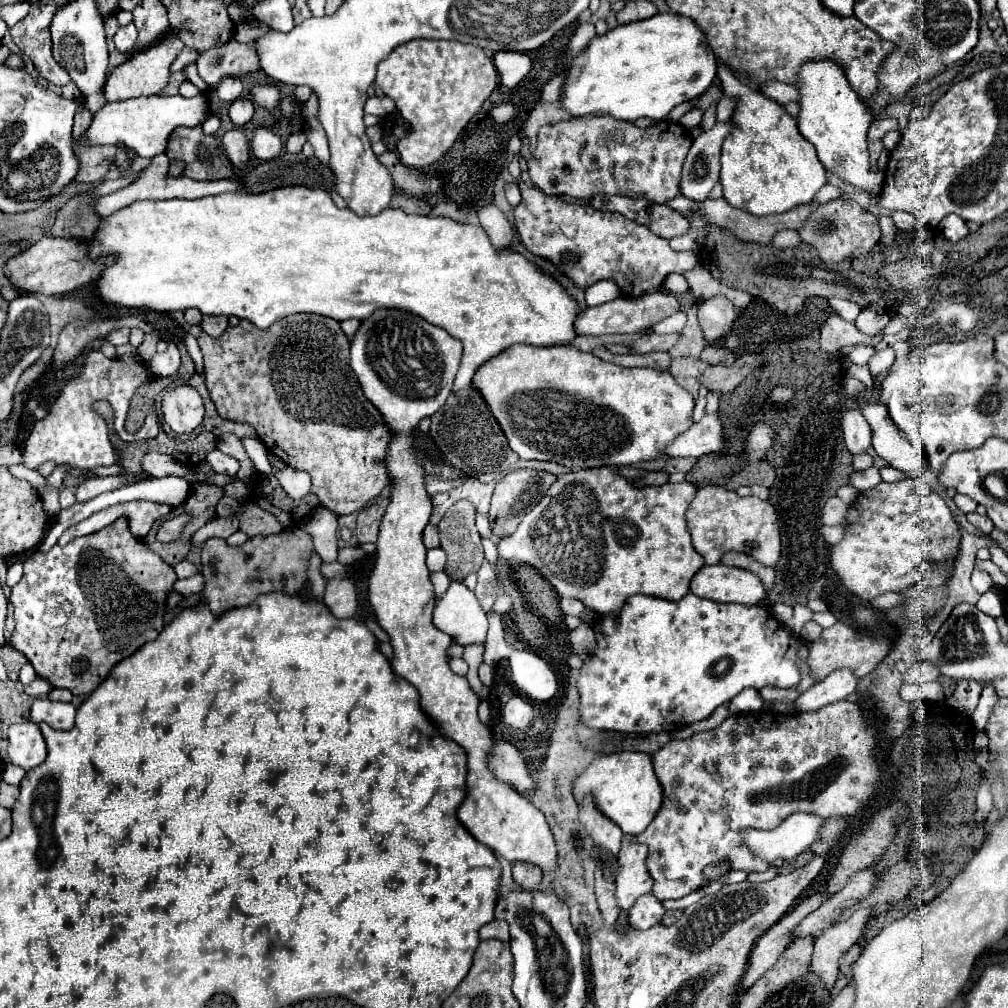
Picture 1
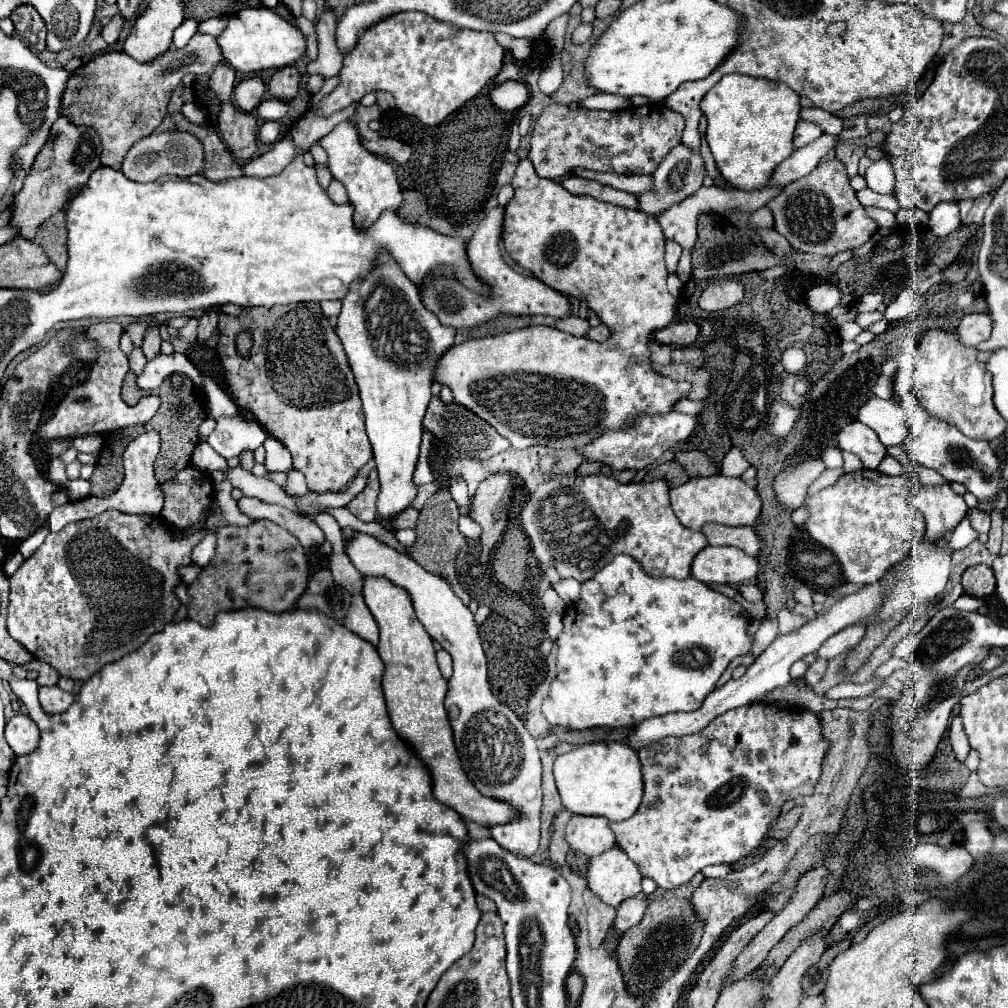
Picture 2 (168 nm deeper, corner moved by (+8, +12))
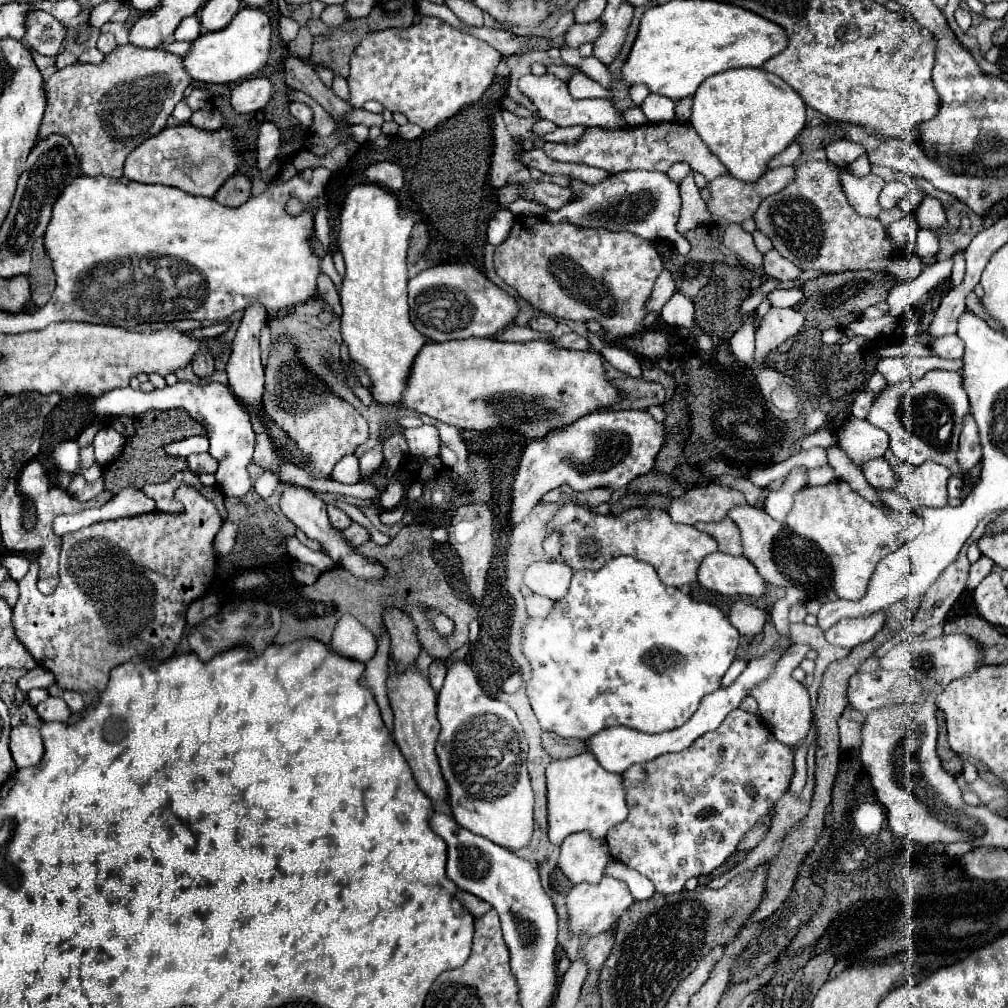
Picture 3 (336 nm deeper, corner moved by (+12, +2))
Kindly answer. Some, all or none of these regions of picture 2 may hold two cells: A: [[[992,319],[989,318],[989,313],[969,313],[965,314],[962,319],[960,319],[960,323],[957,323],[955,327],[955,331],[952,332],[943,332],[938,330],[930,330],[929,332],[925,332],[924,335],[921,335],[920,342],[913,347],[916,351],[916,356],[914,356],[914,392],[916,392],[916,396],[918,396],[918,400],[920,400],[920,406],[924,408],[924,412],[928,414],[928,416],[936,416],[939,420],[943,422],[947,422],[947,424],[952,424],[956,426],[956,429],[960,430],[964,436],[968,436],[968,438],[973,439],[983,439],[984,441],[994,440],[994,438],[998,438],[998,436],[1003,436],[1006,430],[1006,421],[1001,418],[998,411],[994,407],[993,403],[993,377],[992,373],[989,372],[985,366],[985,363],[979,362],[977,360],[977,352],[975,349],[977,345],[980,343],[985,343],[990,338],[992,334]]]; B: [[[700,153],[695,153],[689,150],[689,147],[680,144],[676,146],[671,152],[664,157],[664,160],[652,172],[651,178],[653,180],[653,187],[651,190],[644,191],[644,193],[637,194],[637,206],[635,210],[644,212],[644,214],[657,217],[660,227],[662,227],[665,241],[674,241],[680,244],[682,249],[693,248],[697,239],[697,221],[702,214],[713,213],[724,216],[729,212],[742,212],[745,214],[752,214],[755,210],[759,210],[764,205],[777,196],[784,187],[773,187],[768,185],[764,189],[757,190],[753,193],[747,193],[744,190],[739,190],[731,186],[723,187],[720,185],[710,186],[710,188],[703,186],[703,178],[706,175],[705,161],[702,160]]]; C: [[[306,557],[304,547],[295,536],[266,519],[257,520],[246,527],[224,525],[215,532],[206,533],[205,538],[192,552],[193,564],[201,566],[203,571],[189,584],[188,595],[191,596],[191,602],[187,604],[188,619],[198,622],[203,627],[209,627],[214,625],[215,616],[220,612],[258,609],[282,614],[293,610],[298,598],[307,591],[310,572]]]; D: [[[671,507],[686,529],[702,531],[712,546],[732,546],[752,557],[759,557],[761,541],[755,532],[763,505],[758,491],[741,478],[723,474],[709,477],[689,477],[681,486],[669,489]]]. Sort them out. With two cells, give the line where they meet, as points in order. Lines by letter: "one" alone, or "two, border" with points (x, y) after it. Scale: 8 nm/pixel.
A: two, border (955, 331), (956, 338), (963, 345), (974, 347)
B: two, border (702, 186), (680, 203), (672, 205), (656, 216)
C: two, border (215, 532), (215, 552), (203, 569)
D: two, border (754, 527), (750, 525), (727, 525), (711, 521), (702, 530)

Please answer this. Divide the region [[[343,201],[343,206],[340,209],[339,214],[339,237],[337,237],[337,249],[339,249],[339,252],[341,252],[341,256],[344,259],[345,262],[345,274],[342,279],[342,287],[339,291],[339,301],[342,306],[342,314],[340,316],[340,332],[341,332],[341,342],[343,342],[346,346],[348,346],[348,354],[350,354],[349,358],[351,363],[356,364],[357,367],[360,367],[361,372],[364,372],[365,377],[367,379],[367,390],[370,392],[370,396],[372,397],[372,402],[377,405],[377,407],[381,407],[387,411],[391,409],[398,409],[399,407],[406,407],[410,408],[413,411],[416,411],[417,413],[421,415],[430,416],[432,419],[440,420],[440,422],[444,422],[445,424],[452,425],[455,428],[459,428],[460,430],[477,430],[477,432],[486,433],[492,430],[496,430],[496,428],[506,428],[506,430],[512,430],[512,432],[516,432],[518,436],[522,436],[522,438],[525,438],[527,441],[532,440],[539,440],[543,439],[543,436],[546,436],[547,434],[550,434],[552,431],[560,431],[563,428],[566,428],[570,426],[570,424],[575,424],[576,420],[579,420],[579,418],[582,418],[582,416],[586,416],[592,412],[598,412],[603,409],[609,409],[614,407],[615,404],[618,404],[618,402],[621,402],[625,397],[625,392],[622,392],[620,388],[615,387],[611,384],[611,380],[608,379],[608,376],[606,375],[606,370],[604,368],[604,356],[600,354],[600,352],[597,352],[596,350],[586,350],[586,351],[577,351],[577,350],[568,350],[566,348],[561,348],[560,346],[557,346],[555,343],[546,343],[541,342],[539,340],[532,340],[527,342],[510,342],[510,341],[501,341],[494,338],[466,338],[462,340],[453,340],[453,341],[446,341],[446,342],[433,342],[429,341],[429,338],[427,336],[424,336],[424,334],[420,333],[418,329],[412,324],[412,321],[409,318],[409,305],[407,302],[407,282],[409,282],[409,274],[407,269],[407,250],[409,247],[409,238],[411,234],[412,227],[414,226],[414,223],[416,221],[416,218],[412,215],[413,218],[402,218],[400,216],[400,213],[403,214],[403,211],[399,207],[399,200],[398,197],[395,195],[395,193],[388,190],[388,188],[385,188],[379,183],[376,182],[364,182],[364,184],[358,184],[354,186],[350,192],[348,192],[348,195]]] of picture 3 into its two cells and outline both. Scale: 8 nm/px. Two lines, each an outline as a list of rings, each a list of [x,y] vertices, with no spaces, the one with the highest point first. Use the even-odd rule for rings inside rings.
[[[364,182],[364,184],[358,184],[356,186],[354,186],[350,192],[348,192],[348,195],[346,196],[346,198],[343,201],[343,206],[340,209],[339,214],[339,237],[337,237],[337,249],[339,249],[339,252],[341,252],[341,256],[344,259],[345,262],[345,274],[344,277],[342,279],[342,287],[341,290],[339,291],[339,301],[340,304],[342,306],[342,314],[339,315],[340,316],[340,332],[341,332],[341,342],[343,342],[346,346],[348,346],[348,354],[350,354],[349,358],[351,363],[356,364],[357,367],[360,367],[361,372],[364,372],[365,377],[367,379],[367,390],[370,392],[370,396],[372,397],[372,402],[377,405],[377,407],[381,407],[387,411],[391,410],[391,409],[398,409],[400,407],[400,402],[403,399],[403,395],[404,392],[407,391],[407,385],[408,385],[408,377],[411,375],[411,370],[412,370],[412,365],[415,363],[416,360],[416,356],[419,355],[420,350],[422,348],[424,348],[425,344],[428,344],[429,338],[427,338],[427,336],[424,336],[424,334],[420,333],[418,329],[416,329],[416,327],[414,326],[414,324],[412,324],[412,321],[409,318],[409,305],[407,302],[407,282],[409,282],[409,274],[408,274],[408,269],[407,269],[407,250],[409,247],[409,238],[410,238],[410,234],[411,234],[411,230],[412,227],[414,226],[414,223],[416,221],[416,218],[414,218],[414,216],[412,215],[408,215],[411,216],[413,218],[402,218],[402,216],[400,216],[400,213],[403,214],[403,211],[400,209],[399,207],[399,200],[398,197],[395,195],[395,193],[391,192],[390,190],[388,190],[388,188],[385,188],[384,186],[382,186],[379,183],[376,182]]]
[[[473,337],[446,342],[428,341],[412,365],[400,407],[410,408],[460,430],[486,433],[506,428],[527,441],[539,440],[552,431],[575,424],[582,416],[612,408],[624,399],[625,392],[608,379],[604,360],[596,350],[568,350],[539,340],[510,342]]]

